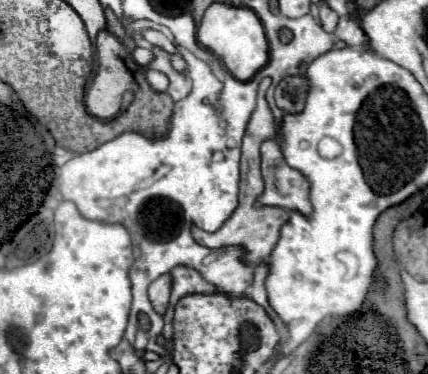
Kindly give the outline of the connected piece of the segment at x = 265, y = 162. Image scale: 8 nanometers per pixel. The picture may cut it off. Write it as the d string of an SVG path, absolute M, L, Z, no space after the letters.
M266 140L262 144L262 178L266 190L258 204L270 206L284 206L290 210L300 210L302 214L310 214L312 206L308 200L310 184L306 178L292 170L282 154L280 154L280 140Z

